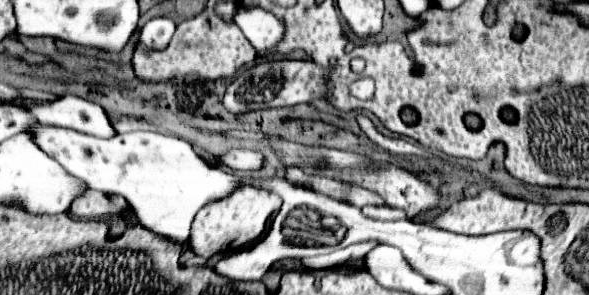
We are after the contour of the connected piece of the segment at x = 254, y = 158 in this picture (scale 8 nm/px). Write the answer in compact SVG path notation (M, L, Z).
M230 148L222 156L222 164L234 172L254 172L264 166L262 152L246 150L246 148Z

